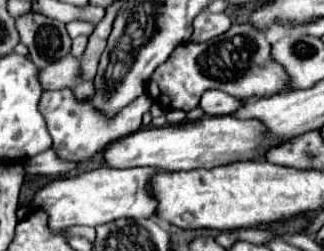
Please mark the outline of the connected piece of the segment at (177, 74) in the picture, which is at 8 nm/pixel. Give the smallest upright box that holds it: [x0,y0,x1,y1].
[148,25,288,111]

